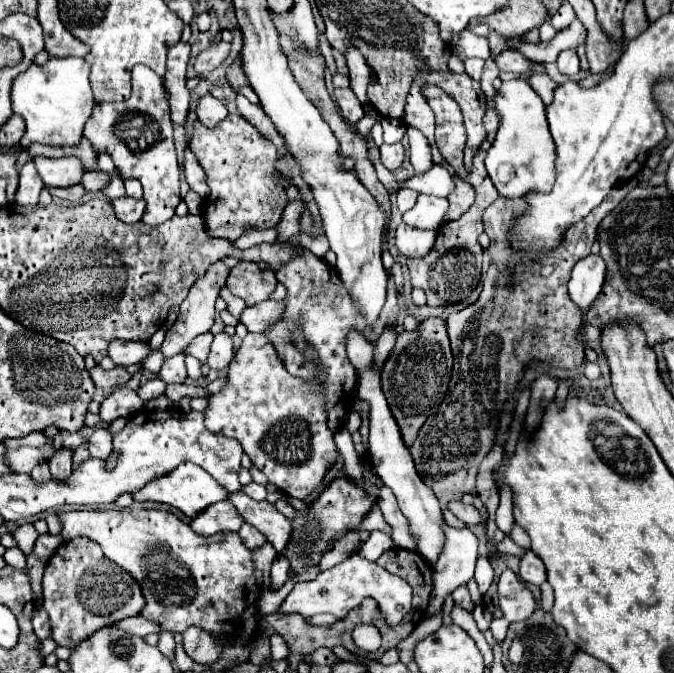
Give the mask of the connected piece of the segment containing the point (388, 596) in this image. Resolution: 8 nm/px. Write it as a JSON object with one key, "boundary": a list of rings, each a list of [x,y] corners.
{"boundary":[[[352,555],[346,561],[322,571],[316,581],[294,585],[294,589],[288,593],[288,597],[278,607],[278,615],[296,613],[308,619],[316,613],[332,613],[338,619],[344,619],[348,611],[354,609],[358,601],[362,601],[364,597],[374,597],[378,603],[378,611],[382,613],[386,623],[390,627],[396,627],[404,619],[404,615],[410,611],[412,589],[404,579],[388,573],[384,567],[378,567],[374,561],[368,561],[360,555]]]}

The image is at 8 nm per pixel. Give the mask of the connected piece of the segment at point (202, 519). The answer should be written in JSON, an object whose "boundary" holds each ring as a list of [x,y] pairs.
{"boundary":[[[220,501],[190,519],[190,527],[198,535],[214,535],[220,531],[238,531],[244,519],[236,513],[230,501]]]}

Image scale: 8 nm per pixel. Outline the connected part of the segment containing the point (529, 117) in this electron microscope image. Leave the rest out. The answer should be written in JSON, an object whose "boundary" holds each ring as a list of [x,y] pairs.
{"boundary":[[[524,79],[504,81],[496,93],[500,127],[486,155],[486,171],[504,199],[526,199],[528,193],[550,193],[556,179],[556,149],[548,129],[544,103]]]}

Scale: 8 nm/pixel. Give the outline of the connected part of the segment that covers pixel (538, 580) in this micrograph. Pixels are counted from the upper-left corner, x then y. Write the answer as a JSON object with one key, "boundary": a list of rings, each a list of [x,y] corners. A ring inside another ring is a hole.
{"boundary":[[[528,551],[520,559],[520,577],[532,585],[542,585],[546,581],[546,567],[542,559],[536,557],[532,551]]]}

